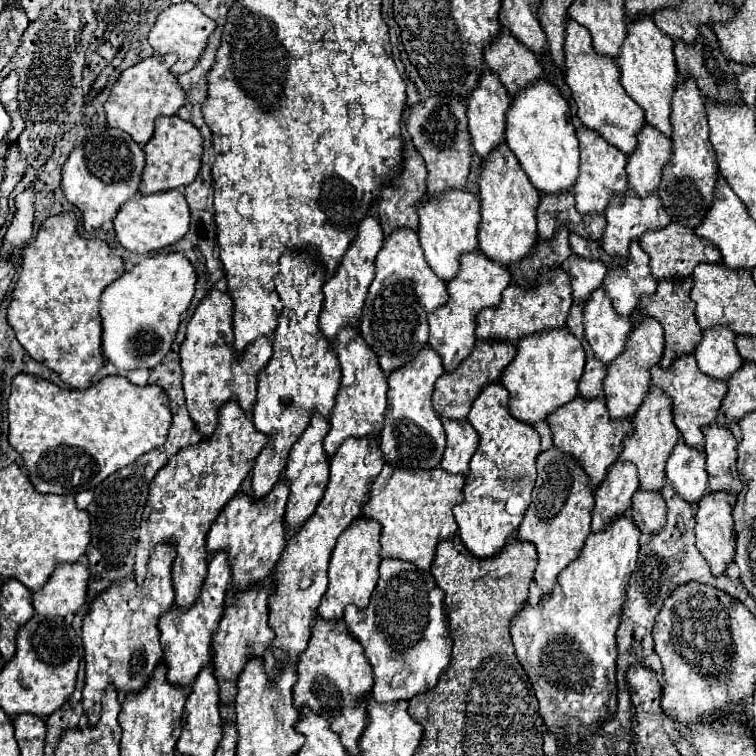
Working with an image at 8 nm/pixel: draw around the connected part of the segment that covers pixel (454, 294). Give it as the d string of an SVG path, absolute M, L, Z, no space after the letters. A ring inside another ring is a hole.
M474 251L474 253L464 253L464 257L460 257L460 271L454 279L450 279L446 283L448 287L448 303L444 303L442 307L434 309L428 313L428 323L430 323L430 347L442 357L444 361L444 369L446 371L454 371L474 349L476 343L476 315L480 309L484 307L494 307L498 305L502 291L510 285L510 271L506 269L506 265L498 263L498 261L490 261L482 251Z

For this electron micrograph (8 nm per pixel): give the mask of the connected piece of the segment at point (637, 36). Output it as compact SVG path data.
M642 17L642 21L628 21L628 35L616 57L616 63L620 67L622 87L644 109L646 123L656 127L658 131L662 131L668 137L672 135L670 97L672 97L674 85L678 81L672 45L674 45L674 41L654 25L652 17Z

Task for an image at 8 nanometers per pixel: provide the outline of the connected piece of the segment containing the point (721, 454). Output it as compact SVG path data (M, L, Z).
M706 425L704 429L704 453L706 453L706 473L708 491L728 491L736 495L742 481L736 471L736 445L732 431L720 425Z

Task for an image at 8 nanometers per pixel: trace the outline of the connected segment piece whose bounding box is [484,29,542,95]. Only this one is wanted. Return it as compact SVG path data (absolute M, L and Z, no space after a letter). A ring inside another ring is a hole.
M502 29L500 35L484 47L484 61L494 73L498 73L510 95L516 95L542 75L542 65L536 55L518 43L518 39L514 39L506 29Z

